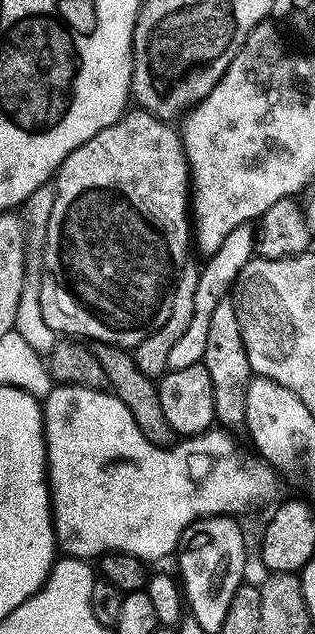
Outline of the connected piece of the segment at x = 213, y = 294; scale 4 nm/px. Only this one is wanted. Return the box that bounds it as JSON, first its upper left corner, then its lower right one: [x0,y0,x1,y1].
[167,225,256,371]

